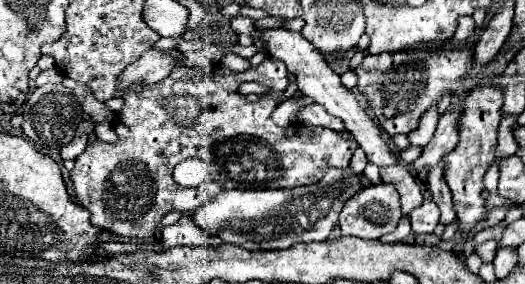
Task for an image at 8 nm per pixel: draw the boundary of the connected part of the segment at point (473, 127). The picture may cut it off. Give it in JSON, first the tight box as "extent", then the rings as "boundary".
{"extent":[444,86,502,232],"boundary":[[[476,86],[466,102],[460,104],[460,118],[458,118],[458,144],[452,152],[444,154],[444,178],[452,190],[454,198],[454,210],[458,212],[458,224],[462,232],[470,232],[484,216],[486,216],[486,200],[482,198],[484,190],[484,174],[494,160],[492,146],[496,144],[498,136],[498,124],[500,124],[500,106],[502,106],[502,92],[496,90],[496,86]]]}

